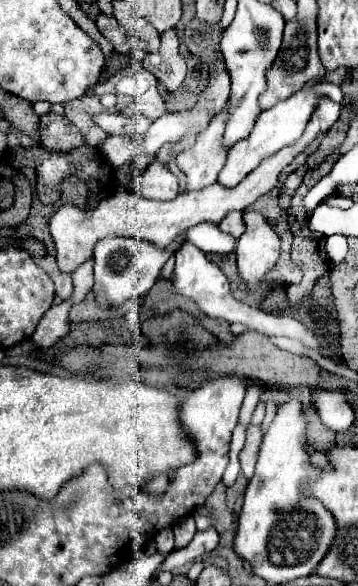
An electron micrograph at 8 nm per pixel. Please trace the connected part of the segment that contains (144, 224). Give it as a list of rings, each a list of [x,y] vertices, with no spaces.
[[[320,98],[320,104],[314,108],[308,126],[302,134],[302,138],[296,144],[290,144],[288,148],[282,148],[270,158],[264,158],[256,170],[252,170],[236,188],[224,188],[220,184],[212,184],[208,188],[202,188],[198,192],[182,192],[174,200],[168,202],[156,202],[156,200],[146,200],[142,196],[136,196],[136,192],[130,190],[118,190],[114,196],[104,198],[94,210],[80,210],[76,206],[62,206],[50,220],[50,234],[56,244],[56,262],[58,268],[66,274],[72,274],[80,264],[92,258],[92,250],[98,240],[108,238],[108,236],[130,236],[130,238],[142,238],[158,246],[168,246],[180,232],[202,224],[202,222],[212,222],[220,224],[228,212],[242,212],[250,204],[254,204],[260,196],[268,194],[276,184],[278,176],[296,158],[306,150],[306,146],[318,136],[326,134],[334,122],[340,116],[342,104],[336,104],[328,98]]]

